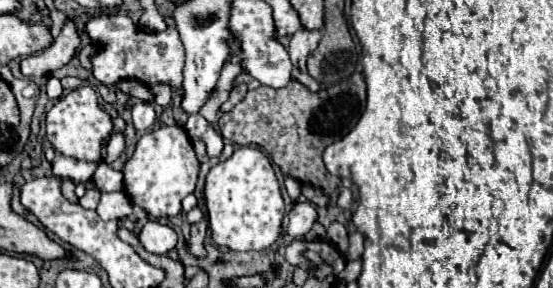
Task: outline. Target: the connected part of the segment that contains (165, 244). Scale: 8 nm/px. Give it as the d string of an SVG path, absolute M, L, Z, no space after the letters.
M147 221L139 233L139 241L149 253L165 255L177 245L177 233L169 225L163 225L159 221Z

